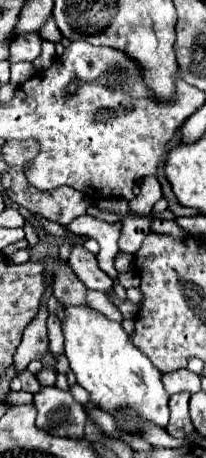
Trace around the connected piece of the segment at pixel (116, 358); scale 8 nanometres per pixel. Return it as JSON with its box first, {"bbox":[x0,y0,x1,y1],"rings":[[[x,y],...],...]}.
{"bbox":[65,307,169,433],"rings":[[[67,307],[65,311],[65,357],[77,375],[77,383],[89,393],[89,401],[121,421],[127,433],[141,433],[145,421],[167,429],[169,395],[161,383],[161,371],[131,343],[121,323],[109,321],[91,307]]]}

